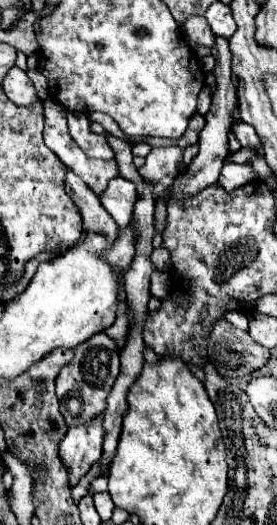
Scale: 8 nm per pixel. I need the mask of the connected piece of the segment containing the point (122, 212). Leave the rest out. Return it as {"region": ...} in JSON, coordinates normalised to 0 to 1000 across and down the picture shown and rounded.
{"region":[[[415,337],[365,368],[357,383],[379,402],[415,417],[430,436],[444,436],[480,417],[480,390],[495,383],[487,352],[444,337]]]}

